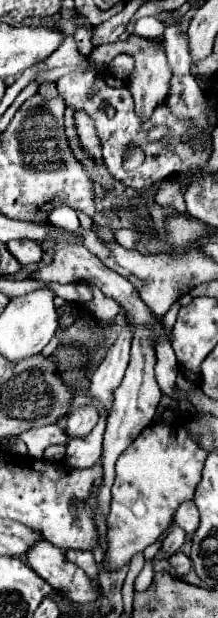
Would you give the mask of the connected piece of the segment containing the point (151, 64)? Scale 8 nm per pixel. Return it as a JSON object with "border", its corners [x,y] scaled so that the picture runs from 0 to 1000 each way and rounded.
{"border":[[[596,55],[587,65],[569,65],[569,68],[541,65],[541,68],[514,68],[514,71],[468,71],[450,78],[431,78],[413,87],[541,87],[541,84],[578,84],[619,97],[615,117],[587,126],[587,139],[596,139],[596,149],[615,155],[624,184],[642,191],[688,191],[688,178],[706,178],[706,172],[725,165],[743,165],[743,159],[761,159],[771,142],[780,142],[771,136],[780,136],[780,126],[789,126],[789,117],[780,117],[771,97],[761,97],[752,65],[743,61],[734,65],[679,65],[679,61]]]}

